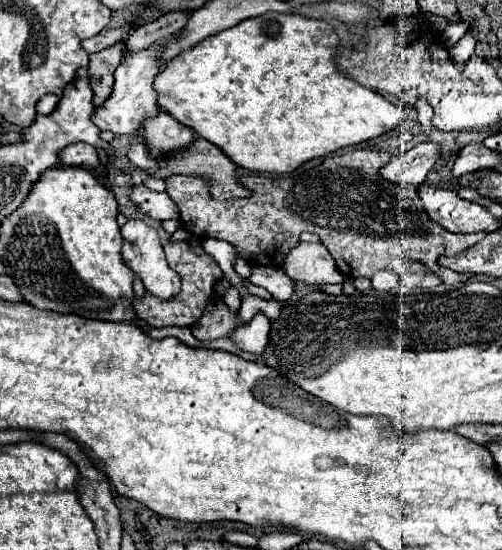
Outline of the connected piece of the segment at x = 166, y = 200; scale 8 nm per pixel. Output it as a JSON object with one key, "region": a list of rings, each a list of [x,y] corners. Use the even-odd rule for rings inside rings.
{"region":[[[138,185],[138,187],[134,187],[130,199],[140,207],[142,213],[146,213],[154,219],[160,219],[160,221],[178,219],[178,205],[166,193],[156,193],[144,185]]]}

